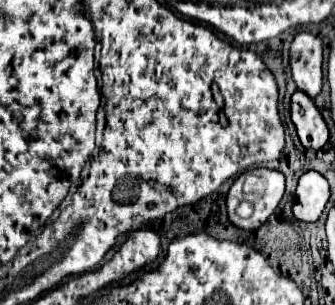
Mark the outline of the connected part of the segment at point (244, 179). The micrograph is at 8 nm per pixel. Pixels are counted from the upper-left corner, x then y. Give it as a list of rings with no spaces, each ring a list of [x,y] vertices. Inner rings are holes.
[[[253,168],[243,172],[231,186],[227,194],[227,212],[233,226],[253,232],[263,226],[269,216],[275,212],[279,200],[285,192],[285,176],[277,170],[269,168]],[[247,200],[253,206],[253,214],[249,218],[239,218],[235,214],[237,206]]]

